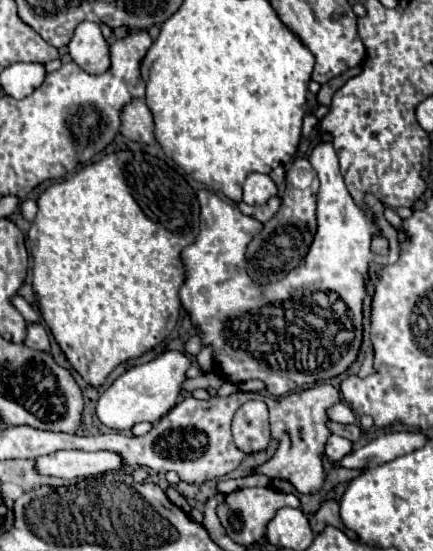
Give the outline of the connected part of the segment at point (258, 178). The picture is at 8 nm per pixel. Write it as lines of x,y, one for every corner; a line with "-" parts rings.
252,172
246,182
244,182
244,202
246,204
256,204
262,206
266,204
272,196
276,196
278,188
272,182
272,178
268,174
258,174

